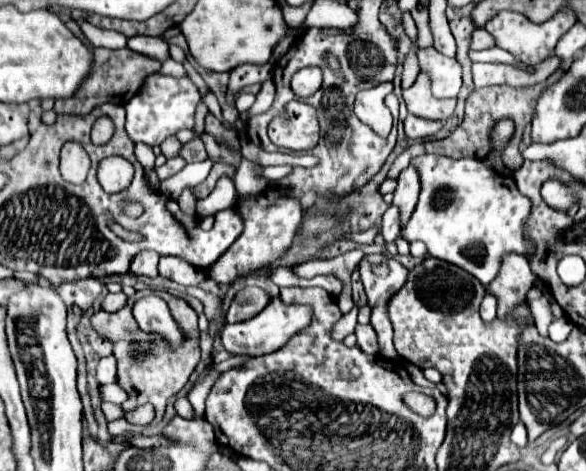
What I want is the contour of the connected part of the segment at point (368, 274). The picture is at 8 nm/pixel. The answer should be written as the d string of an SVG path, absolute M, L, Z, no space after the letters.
M369 254L359 262L361 282L371 308L371 326L375 328L381 344L381 354L397 358L393 348L393 328L385 312L385 300L397 292L407 280L407 268L395 256Z

